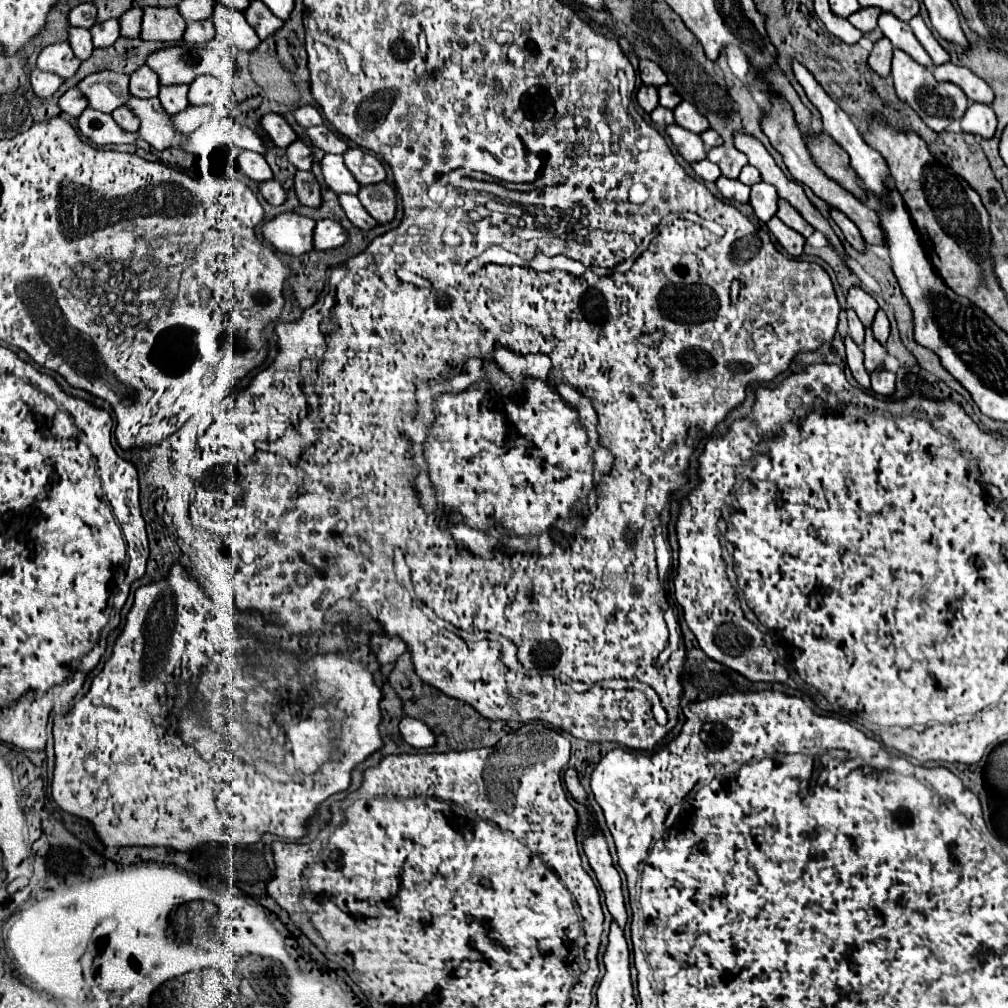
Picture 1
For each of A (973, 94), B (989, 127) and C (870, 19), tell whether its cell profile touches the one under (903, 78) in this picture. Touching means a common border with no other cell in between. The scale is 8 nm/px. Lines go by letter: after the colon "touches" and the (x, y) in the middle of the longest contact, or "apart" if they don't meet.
A: touches (950, 82)
B: touches (965, 111)
C: apart

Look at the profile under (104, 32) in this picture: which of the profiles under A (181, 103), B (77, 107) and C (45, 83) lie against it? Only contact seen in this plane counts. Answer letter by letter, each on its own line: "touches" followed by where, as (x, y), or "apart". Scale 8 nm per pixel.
A: apart
B: apart
C: apart

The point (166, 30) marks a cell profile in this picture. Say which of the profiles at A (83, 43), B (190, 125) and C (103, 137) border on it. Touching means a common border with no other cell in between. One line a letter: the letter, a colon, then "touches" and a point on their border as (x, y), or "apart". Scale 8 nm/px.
A: apart
B: apart
C: apart

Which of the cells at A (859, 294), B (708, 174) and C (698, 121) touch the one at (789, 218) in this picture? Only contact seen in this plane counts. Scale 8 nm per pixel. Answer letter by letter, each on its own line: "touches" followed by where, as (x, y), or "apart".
A: apart
B: apart
C: apart

